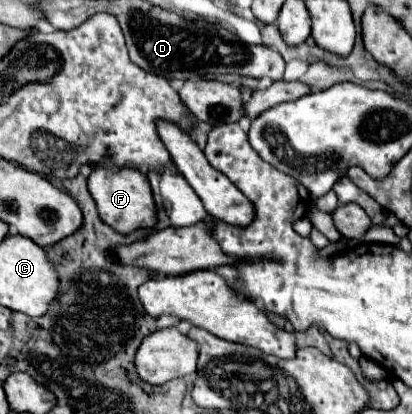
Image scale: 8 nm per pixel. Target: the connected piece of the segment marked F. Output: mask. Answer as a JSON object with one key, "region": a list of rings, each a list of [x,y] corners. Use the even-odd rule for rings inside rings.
{"region":[[[109,158],[105,162],[93,164],[93,172],[87,178],[87,186],[97,204],[101,220],[105,220],[105,224],[113,226],[121,234],[133,232],[137,228],[153,226],[157,222],[157,216],[155,216],[155,202],[153,202],[147,174],[129,166],[113,170],[109,164],[111,164]]]}

